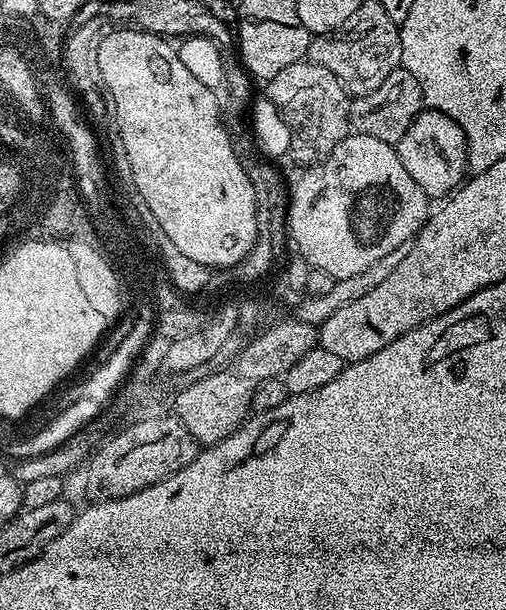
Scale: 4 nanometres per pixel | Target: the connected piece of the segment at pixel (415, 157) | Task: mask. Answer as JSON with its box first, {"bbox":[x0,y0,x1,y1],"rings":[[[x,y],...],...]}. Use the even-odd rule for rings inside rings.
{"bbox":[397,110,468,199],"rings":[[[420,110],[413,124],[409,124],[409,132],[401,136],[397,149],[401,164],[405,164],[405,172],[413,176],[417,188],[421,188],[421,192],[425,192],[428,199],[442,199],[450,195],[468,173],[467,138],[456,122],[436,110]]]}

